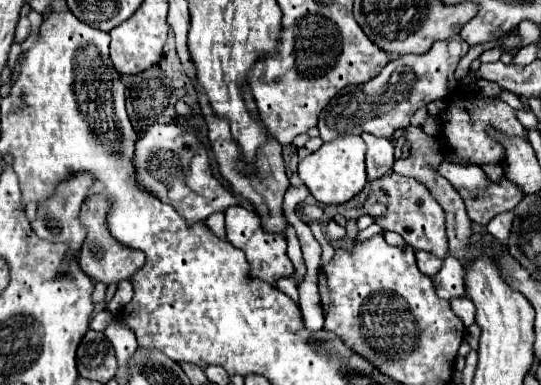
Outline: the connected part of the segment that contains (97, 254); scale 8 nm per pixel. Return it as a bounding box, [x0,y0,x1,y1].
[79,195,145,285]

